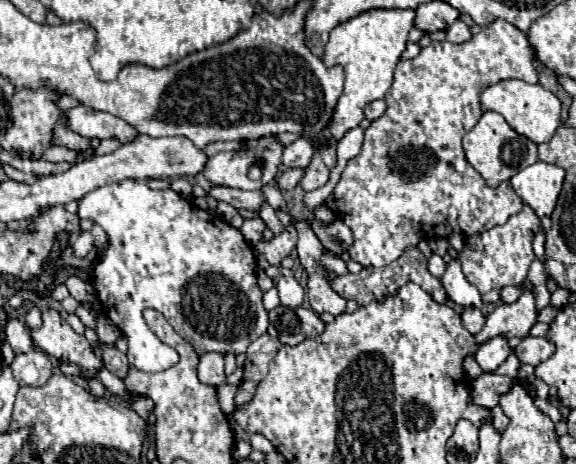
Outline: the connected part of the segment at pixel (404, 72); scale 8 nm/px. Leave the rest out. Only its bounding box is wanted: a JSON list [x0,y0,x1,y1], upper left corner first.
[324,19,538,267]

